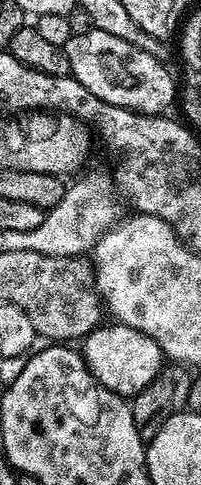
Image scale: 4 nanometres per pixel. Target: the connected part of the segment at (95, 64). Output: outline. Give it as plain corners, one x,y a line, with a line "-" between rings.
86,28
83,34
71,33
64,49
73,78
84,84
92,96
100,96
108,104
158,116
169,111
166,109
174,102
174,78
166,71
167,63
148,56
148,52
128,44
128,40
120,40
120,36

